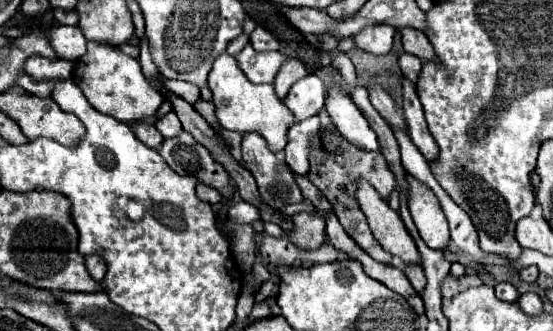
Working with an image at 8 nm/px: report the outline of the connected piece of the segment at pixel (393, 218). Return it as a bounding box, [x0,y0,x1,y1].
[358,181,420,265]

